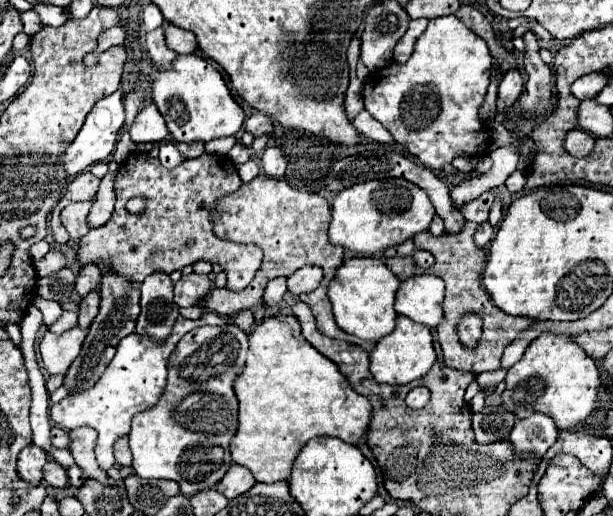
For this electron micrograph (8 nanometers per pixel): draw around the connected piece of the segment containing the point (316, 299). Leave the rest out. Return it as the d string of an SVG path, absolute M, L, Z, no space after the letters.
M256 176L256 180L242 184L238 192L232 192L228 196L222 196L212 208L212 226L214 234L218 238L234 240L234 242L252 242L258 244L264 250L264 260L260 270L256 272L254 280L250 282L248 288L242 292L230 292L226 288L214 288L208 296L204 296L204 304L198 304L204 310L212 310L220 316L234 316L240 310L262 306L262 292L268 284L268 280L276 276L290 276L294 270L312 264L320 266L324 270L324 278L320 288L316 288L310 294L301 294L300 300L306 302L314 310L316 318L316 328L336 340L344 340L348 344L358 344L366 352L374 348L374 342L360 340L352 334L344 334L344 330L336 328L334 316L332 316L332 306L326 296L326 288L330 280L336 274L336 268L342 264L342 252L344 248L336 248L334 244L328 242L328 226L331 221L331 207L324 198L314 192L304 192L304 190L294 190L290 188L284 180L268 178L268 176Z

